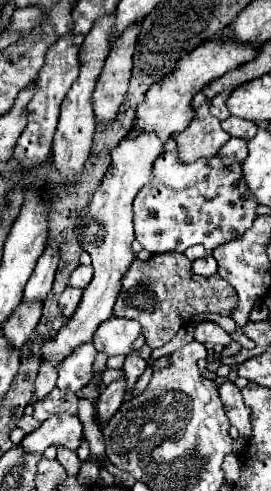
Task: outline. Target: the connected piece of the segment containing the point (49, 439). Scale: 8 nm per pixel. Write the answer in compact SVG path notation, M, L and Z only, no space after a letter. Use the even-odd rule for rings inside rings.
M58 414L42 422L38 430L28 434L22 440L22 446L28 452L42 455L49 446L68 446L76 450L80 446L80 440L82 440L82 422L78 420L78 416Z

